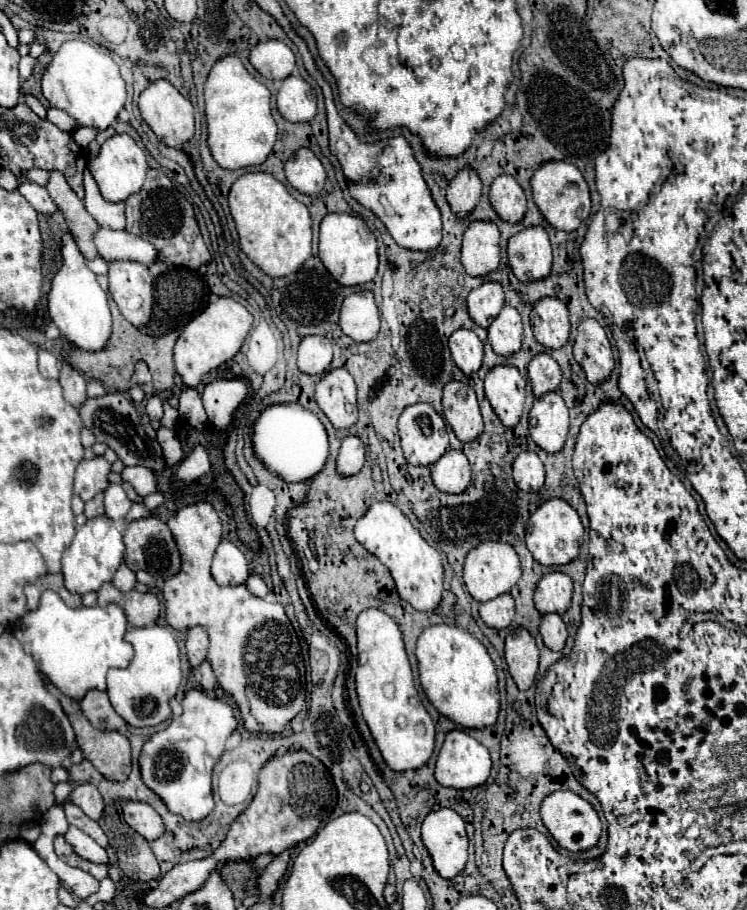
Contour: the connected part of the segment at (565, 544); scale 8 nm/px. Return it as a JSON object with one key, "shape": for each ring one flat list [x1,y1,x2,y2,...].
{"shape":[[549,499,531,515,525,539,527,539,527,549,531,551,535,561,539,561,545,567,559,567,579,557,583,533,585,531,577,511,563,499]]}

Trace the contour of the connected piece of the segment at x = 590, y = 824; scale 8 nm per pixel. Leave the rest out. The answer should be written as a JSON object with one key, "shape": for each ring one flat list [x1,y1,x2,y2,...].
{"shape":[[555,791,551,793,543,805,541,805,541,819,543,825,549,829,549,833,553,835,553,839,565,847,567,851,585,851,597,845,599,837,601,837,601,821,599,815,595,813,595,809,581,799,579,795,571,793,571,791]]}

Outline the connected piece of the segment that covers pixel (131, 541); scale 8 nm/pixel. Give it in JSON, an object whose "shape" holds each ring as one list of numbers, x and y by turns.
{"shape":[[147,517,147,519,139,519,139,521,131,521,127,525,127,531,123,535,125,539,125,565,133,571,147,571,151,573,153,577,159,577,159,579,169,579,173,575,179,573,181,569,181,557,179,557,179,551,177,551,177,545,171,537,171,531,169,527,155,519,155,517]]}

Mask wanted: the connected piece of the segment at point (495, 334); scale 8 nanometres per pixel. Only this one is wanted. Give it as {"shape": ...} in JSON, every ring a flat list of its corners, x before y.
{"shape":[[505,305,487,331,489,343,497,355,511,355,521,349,523,323,521,315,513,307]]}

